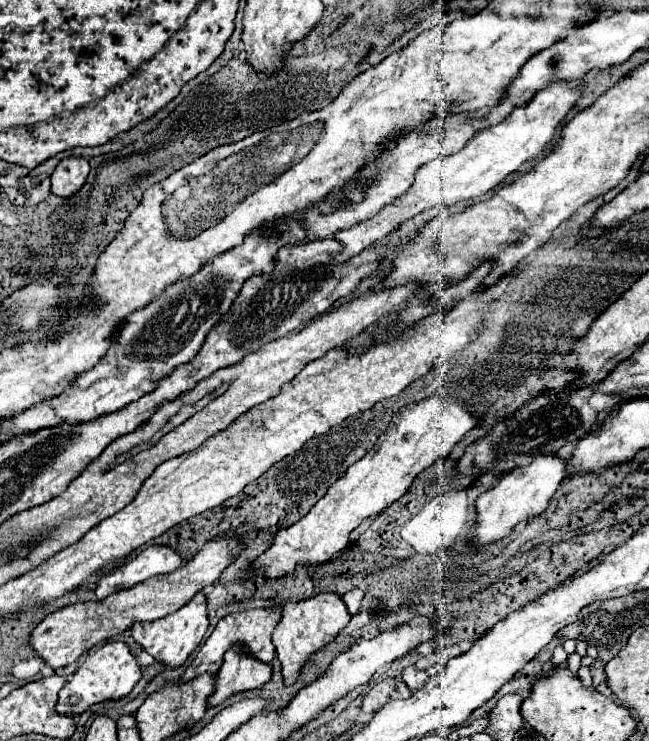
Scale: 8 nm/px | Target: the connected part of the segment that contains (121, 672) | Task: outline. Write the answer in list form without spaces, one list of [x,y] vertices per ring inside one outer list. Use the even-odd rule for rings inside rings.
[[[108,641],[102,647],[90,649],[82,657],[78,671],[72,675],[72,679],[60,691],[60,697],[56,703],[56,713],[74,717],[74,715],[82,715],[94,703],[122,699],[122,697],[130,695],[130,691],[136,687],[136,683],[140,679],[142,679],[142,669],[138,667],[128,645],[120,643],[120,641]]]

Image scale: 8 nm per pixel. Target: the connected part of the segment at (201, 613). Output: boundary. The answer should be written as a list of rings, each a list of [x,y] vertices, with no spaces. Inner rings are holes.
[[[198,593],[190,603],[186,603],[182,609],[178,609],[176,613],[172,613],[168,617],[162,617],[152,623],[134,623],[134,627],[132,627],[132,635],[134,635],[136,643],[142,645],[142,649],[148,651],[158,663],[162,663],[164,667],[170,667],[170,669],[176,669],[186,663],[188,655],[200,645],[206,631],[208,631],[206,597],[202,593]]]

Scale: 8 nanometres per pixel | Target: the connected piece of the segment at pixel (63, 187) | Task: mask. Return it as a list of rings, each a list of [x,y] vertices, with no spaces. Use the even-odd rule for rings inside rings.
[[[66,157],[56,167],[52,175],[52,193],[58,197],[72,197],[76,191],[82,189],[86,177],[90,173],[90,165],[86,159],[80,157]]]

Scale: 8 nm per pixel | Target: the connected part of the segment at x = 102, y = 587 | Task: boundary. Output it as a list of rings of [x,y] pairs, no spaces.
[[[150,545],[150,547],[142,549],[140,555],[118,565],[112,573],[100,577],[96,583],[96,597],[106,599],[114,591],[128,589],[154,575],[172,573],[180,565],[182,565],[182,559],[174,549],[170,549],[166,545]]]

